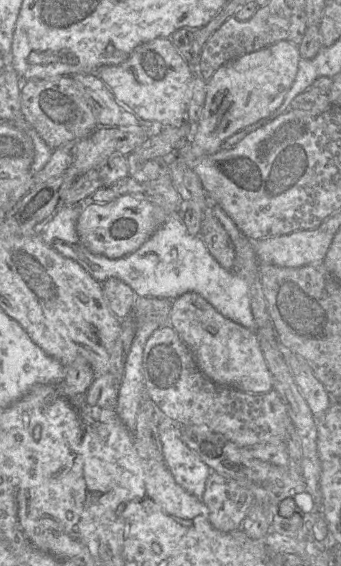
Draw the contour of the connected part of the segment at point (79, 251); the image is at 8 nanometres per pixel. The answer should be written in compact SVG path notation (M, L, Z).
M88 197L77 205L64 205L41 231L40 236L43 242L62 256L76 261L100 283L109 278L117 278L129 285L137 297L156 297L168 300L174 300L188 292L195 292L207 300L224 317L256 331L257 327L252 315L250 291L247 282L234 270L223 268L211 255L206 244L198 235L192 236L187 232L181 214L168 214L158 230L135 252L122 258L109 259L103 255L91 253L82 244L76 231L76 223L82 208L93 202L95 201Z

